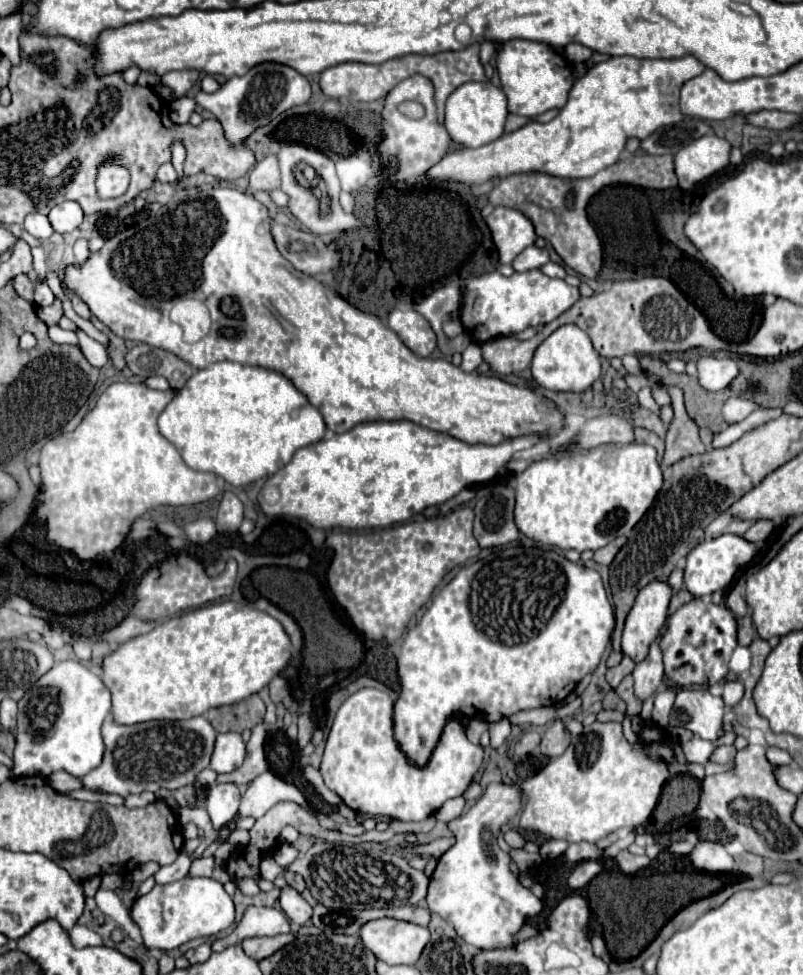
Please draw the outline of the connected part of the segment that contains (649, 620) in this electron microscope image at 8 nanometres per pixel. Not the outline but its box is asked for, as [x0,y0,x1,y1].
[621,581,671,663]

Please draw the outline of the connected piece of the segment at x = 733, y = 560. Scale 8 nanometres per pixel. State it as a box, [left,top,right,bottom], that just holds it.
[683,535,757,597]

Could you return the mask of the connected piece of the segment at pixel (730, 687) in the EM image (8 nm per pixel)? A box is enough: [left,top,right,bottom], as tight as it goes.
[723,681,745,707]

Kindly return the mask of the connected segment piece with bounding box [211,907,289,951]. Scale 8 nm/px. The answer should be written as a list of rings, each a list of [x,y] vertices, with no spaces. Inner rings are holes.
[[[251,907],[245,911],[241,923],[231,931],[231,935],[213,941],[211,949],[223,951],[249,937],[273,937],[273,935],[281,935],[281,933],[289,933],[289,919],[281,909]]]

